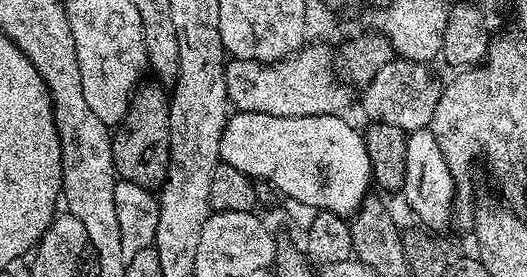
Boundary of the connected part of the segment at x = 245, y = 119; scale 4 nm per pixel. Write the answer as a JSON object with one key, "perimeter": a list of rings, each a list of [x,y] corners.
{"perimeter":[[[263,112],[230,113],[223,128],[219,144],[221,161],[239,168],[254,180],[268,180],[278,195],[294,202],[311,204],[319,210],[330,210],[342,216],[352,216],[361,207],[373,182],[371,156],[367,154],[364,133],[356,130],[341,114],[320,114],[319,116],[267,116]]]}

